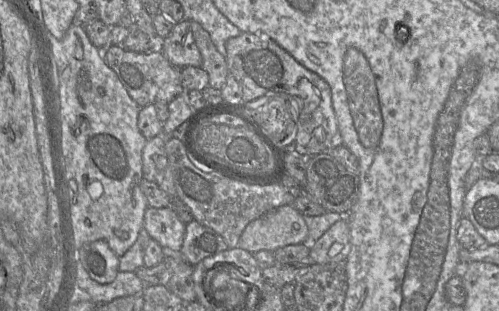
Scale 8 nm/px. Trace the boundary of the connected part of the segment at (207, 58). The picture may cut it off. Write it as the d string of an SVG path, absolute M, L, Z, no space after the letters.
M190 21L196 46L202 57L202 68L209 76L209 86L221 90L229 75L226 59L211 40L209 33L196 21Z

